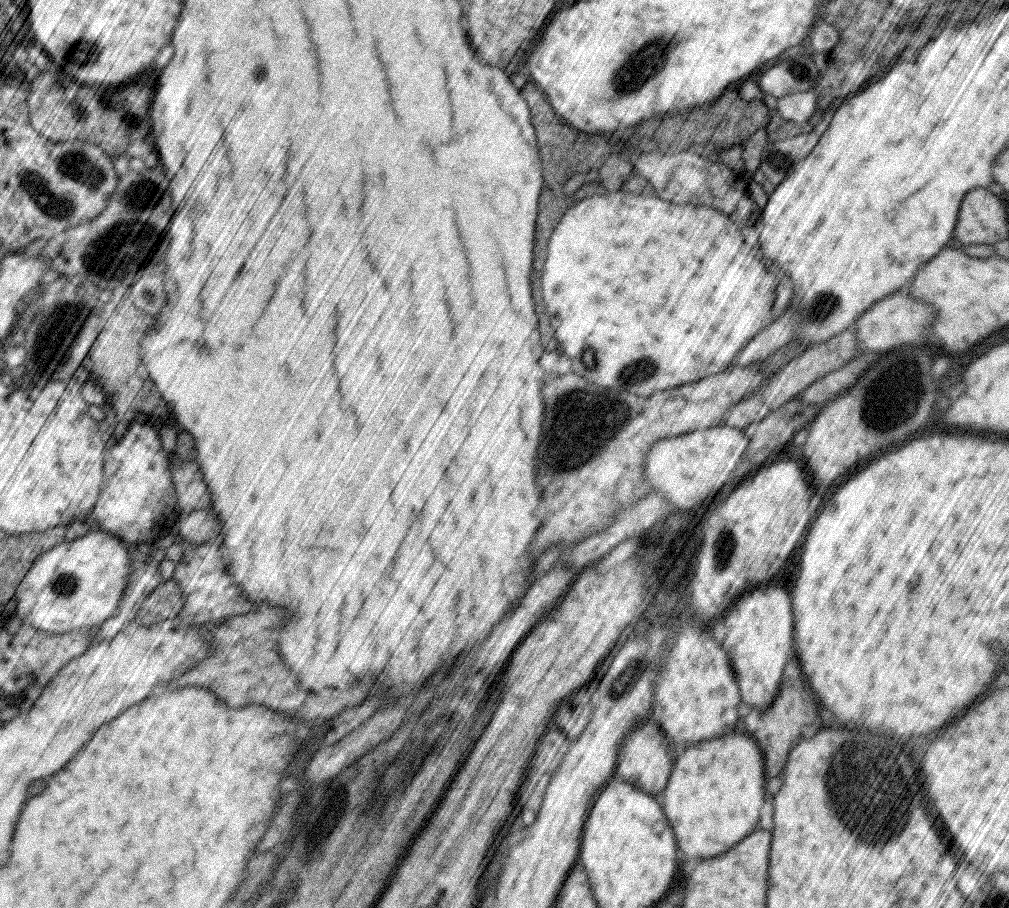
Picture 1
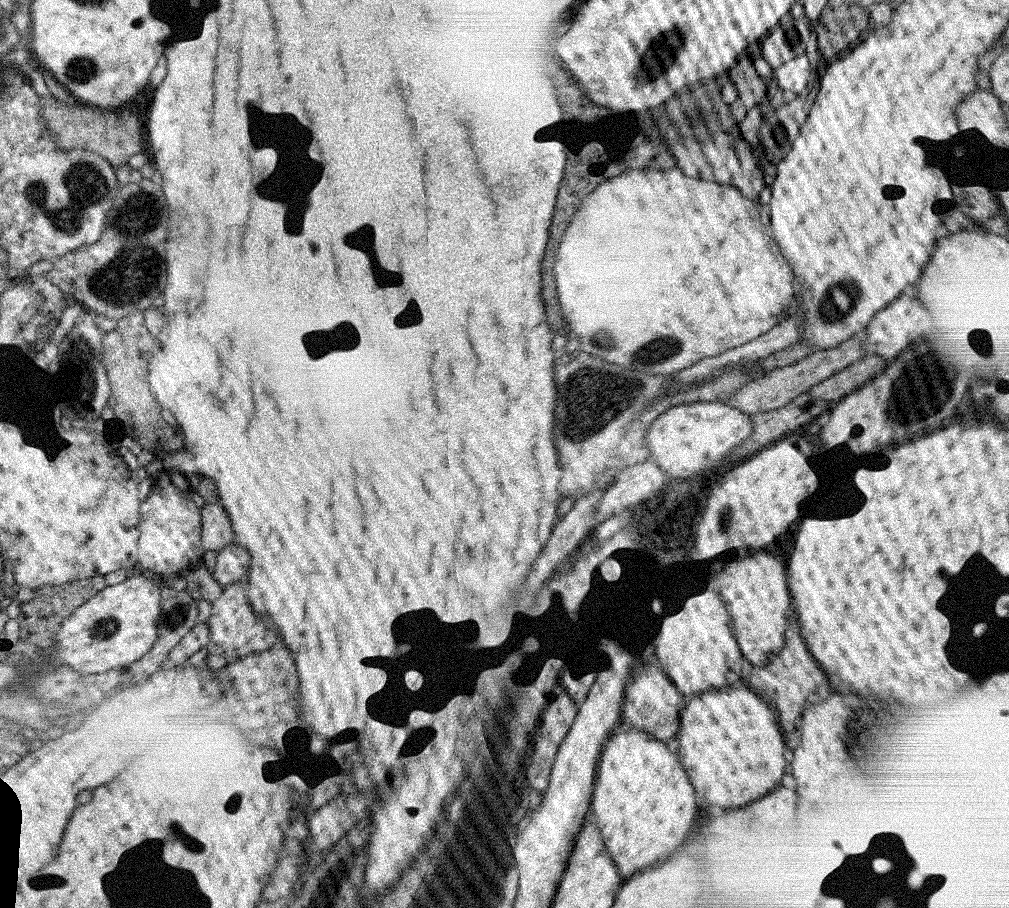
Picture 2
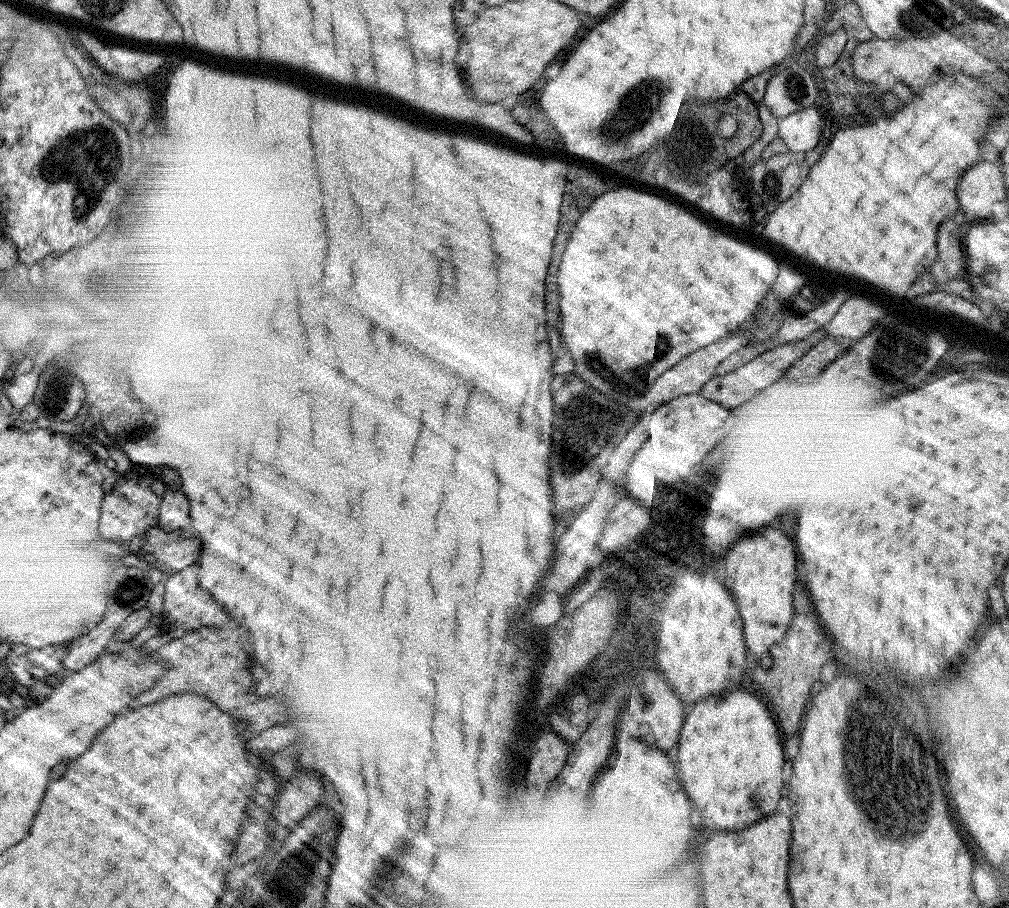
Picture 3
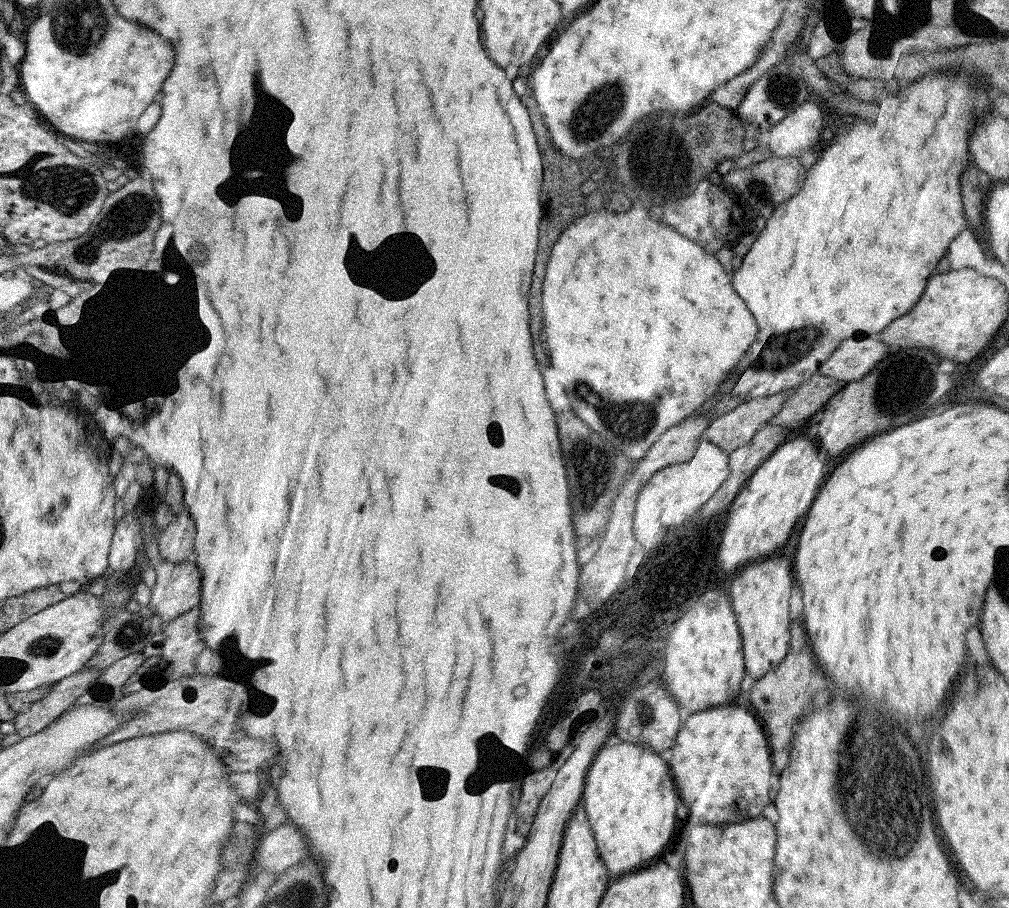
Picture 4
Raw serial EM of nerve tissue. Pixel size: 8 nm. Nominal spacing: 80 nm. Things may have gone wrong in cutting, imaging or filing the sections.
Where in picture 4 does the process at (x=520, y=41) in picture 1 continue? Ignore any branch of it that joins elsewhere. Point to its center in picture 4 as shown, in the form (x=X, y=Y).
(x=517, y=17)

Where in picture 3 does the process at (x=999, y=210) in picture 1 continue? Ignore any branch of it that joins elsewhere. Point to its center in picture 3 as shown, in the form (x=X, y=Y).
(x=950, y=244)

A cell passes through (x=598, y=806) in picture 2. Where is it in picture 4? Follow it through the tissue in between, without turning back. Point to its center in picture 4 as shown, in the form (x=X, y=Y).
(x=630, y=792)

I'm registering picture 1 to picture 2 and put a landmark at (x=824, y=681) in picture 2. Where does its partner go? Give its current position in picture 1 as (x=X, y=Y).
(x=822, y=708)

